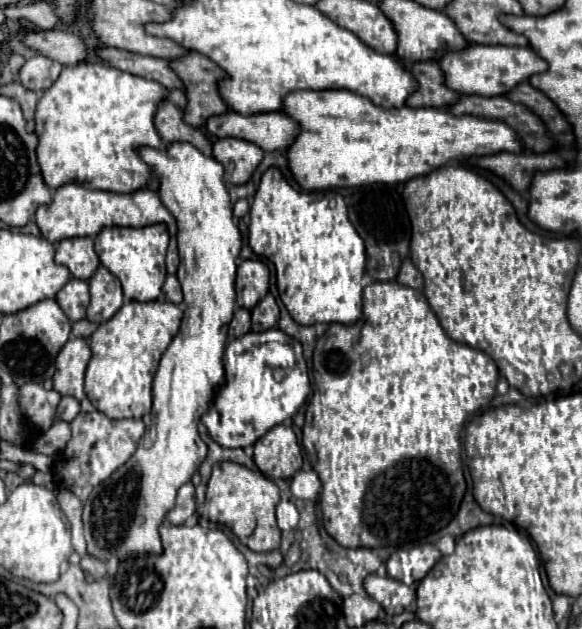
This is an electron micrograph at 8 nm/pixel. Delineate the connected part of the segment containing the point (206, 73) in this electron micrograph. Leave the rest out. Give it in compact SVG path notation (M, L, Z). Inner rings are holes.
M192 51L184 57L184 61L172 61L172 69L176 69L178 77L184 81L188 97L184 121L188 125L204 127L210 117L228 111L228 105L218 91L218 83L226 77L226 73L206 55Z

